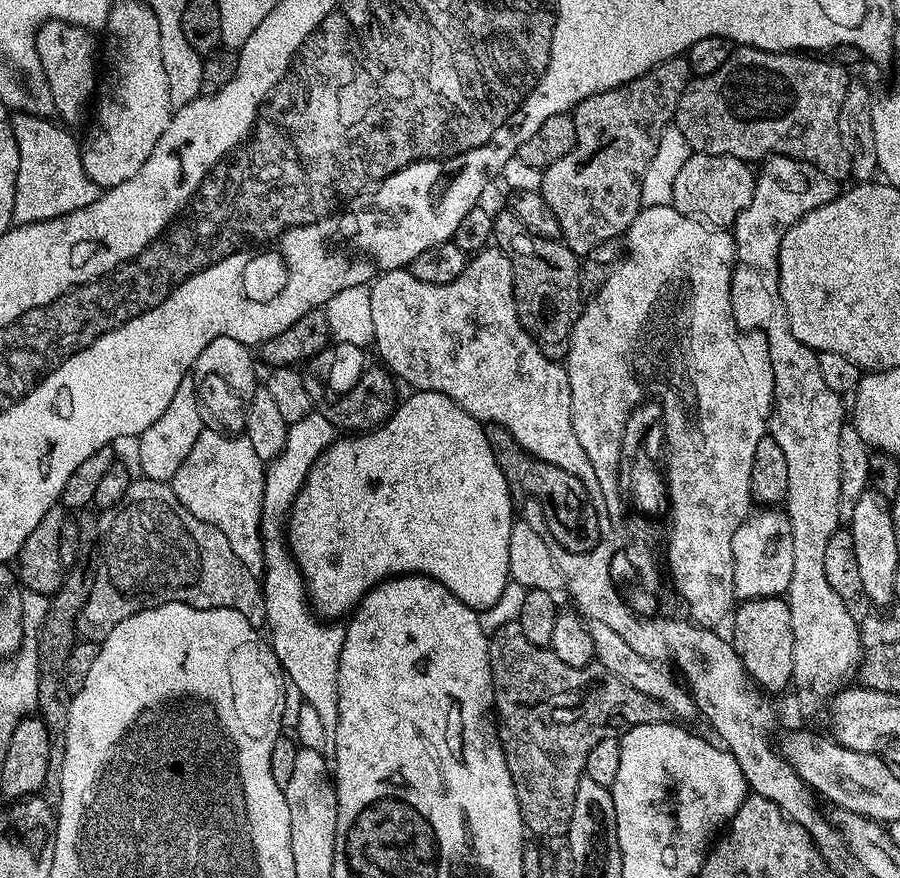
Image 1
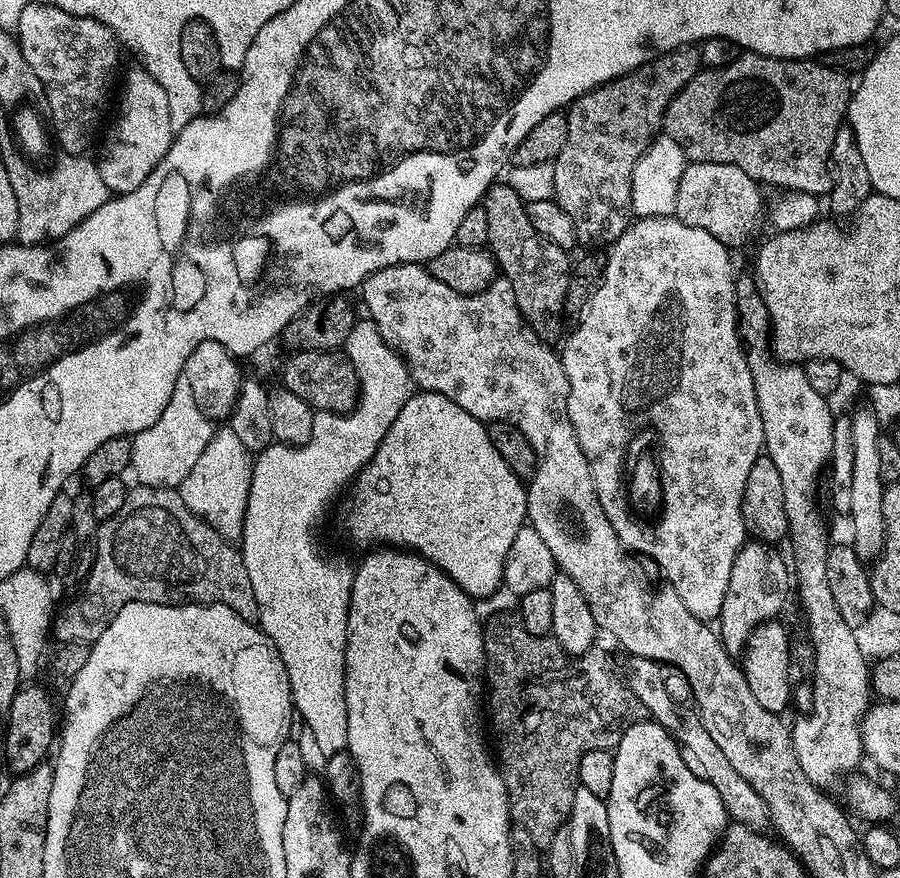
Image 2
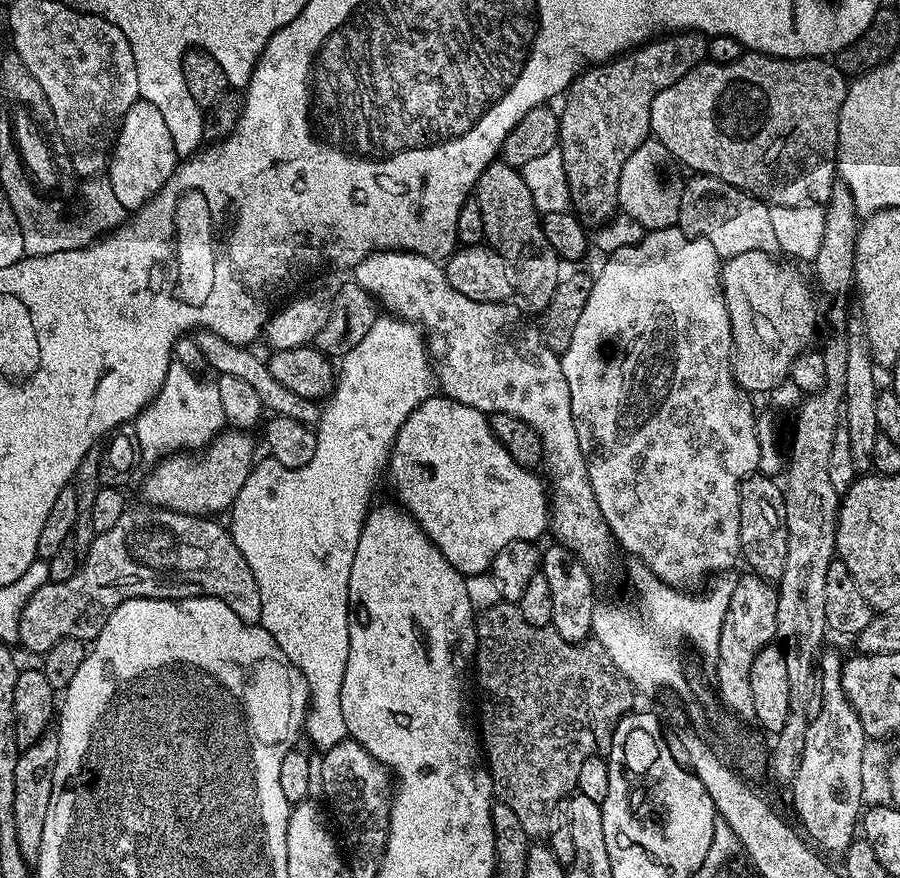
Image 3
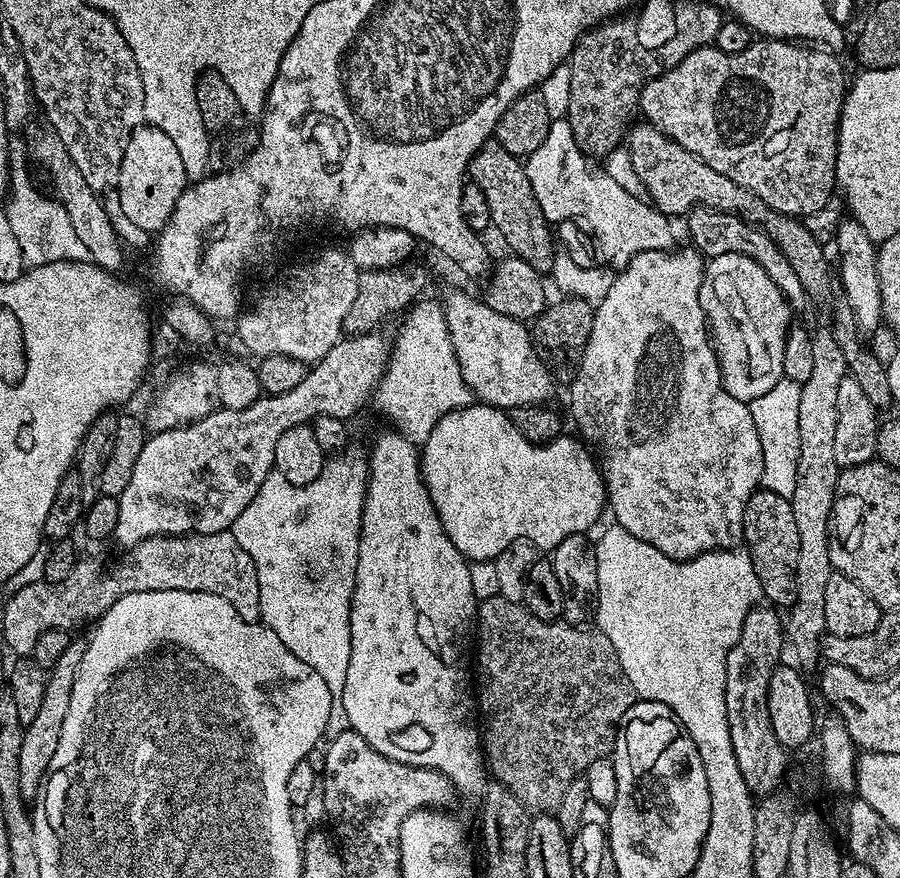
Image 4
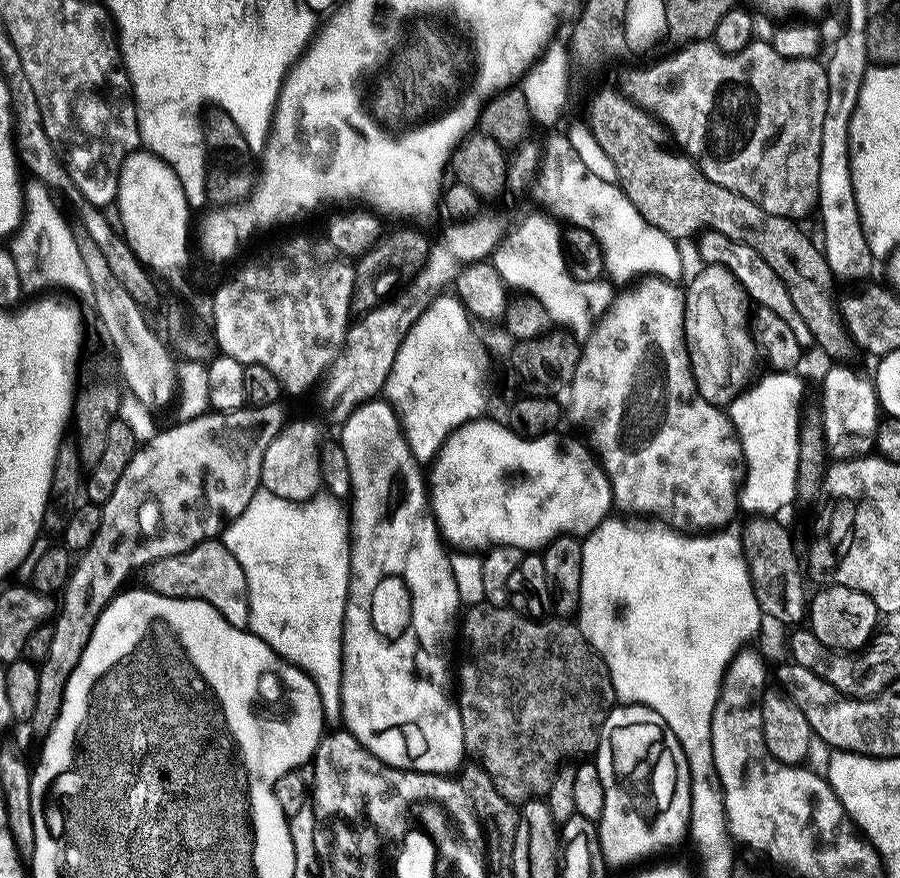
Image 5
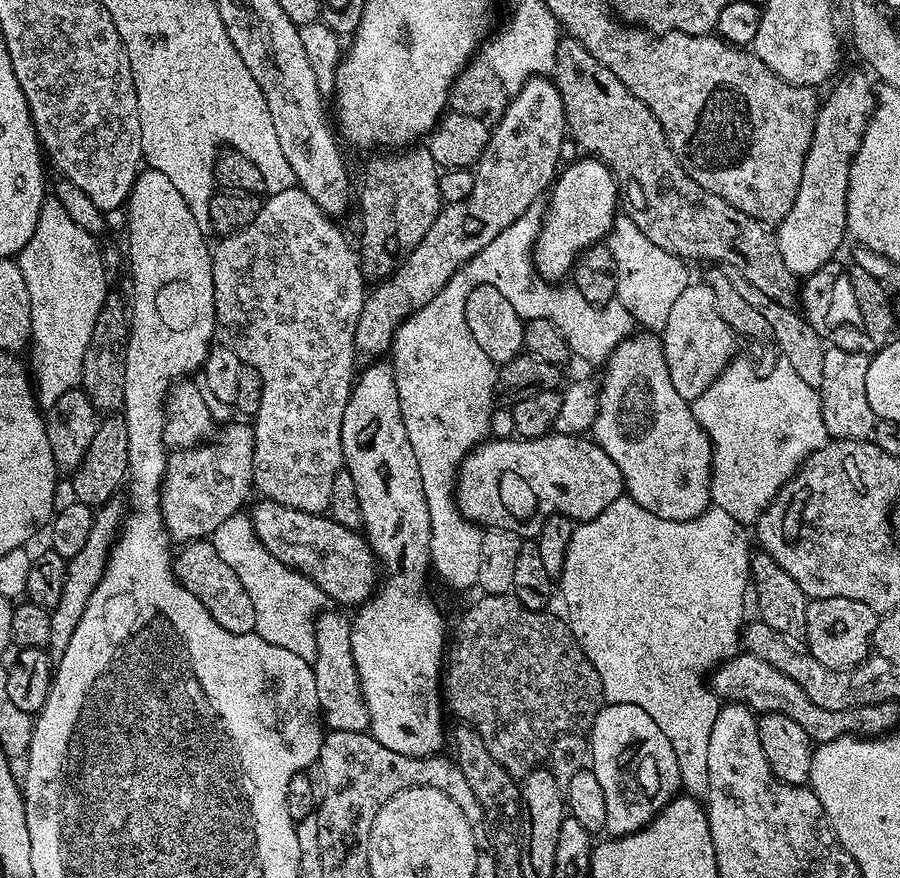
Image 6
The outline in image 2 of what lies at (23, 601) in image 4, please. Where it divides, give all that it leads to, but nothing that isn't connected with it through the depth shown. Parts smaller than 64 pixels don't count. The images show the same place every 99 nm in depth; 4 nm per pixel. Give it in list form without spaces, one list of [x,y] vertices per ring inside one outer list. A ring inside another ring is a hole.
[[[136,486],[129,491],[126,502],[122,502],[122,510],[114,514],[114,518],[103,521],[99,525],[100,533],[96,536],[96,548],[94,547],[94,559],[92,569],[88,571],[86,579],[83,581],[84,593],[77,600],[72,600],[64,609],[57,611],[54,616],[54,636],[57,641],[65,644],[87,644],[92,643],[98,638],[102,638],[102,630],[106,630],[108,623],[113,620],[118,610],[130,602],[150,602],[151,604],[221,604],[230,606],[243,620],[256,624],[260,619],[258,614],[258,598],[254,598],[254,586],[250,586],[250,574],[246,574],[246,566],[241,549],[235,543],[224,540],[207,524],[200,520],[195,514],[186,508],[185,502],[182,502],[179,491],[170,488],[148,488]]]

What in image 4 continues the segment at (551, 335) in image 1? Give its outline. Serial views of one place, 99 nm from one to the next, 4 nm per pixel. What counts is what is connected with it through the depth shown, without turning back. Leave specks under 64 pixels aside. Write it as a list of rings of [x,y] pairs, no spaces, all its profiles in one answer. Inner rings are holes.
[[[489,142],[469,160],[467,175],[471,183],[482,190],[486,206],[490,206],[491,227],[504,239],[507,251],[524,260],[537,273],[547,273],[553,262],[554,236],[538,206],[538,198],[534,198],[534,190],[530,190],[530,178],[526,178],[521,157],[511,156],[502,145]]]

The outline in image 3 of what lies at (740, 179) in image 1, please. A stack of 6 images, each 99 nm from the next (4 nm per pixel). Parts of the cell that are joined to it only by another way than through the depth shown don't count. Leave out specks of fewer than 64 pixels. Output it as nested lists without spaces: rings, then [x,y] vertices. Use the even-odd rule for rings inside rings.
[[[689,175],[680,193],[680,223],[678,227],[690,236],[708,240],[721,258],[737,252],[758,250],[776,254],[780,252],[777,235],[770,222],[770,207],[749,192],[738,190],[713,176]]]

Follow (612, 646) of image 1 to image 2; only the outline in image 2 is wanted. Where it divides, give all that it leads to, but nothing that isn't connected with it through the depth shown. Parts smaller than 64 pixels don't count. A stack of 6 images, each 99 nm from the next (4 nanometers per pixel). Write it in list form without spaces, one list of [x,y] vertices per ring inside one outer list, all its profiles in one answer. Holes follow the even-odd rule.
[[[641,656],[631,657],[630,663],[632,676],[627,677],[630,690],[638,694],[642,706],[646,706],[648,716],[676,739],[686,766],[690,766],[694,774],[698,774],[704,782],[710,782],[718,790],[718,796],[722,798],[722,804],[728,811],[729,821],[745,824],[753,830],[769,827],[770,817],[766,802],[762,802],[762,798],[758,798],[758,790],[754,790],[754,786],[750,786],[750,782],[746,782],[746,778],[742,778],[742,774],[738,774],[734,766],[730,766],[726,754],[722,754],[721,748],[714,743],[714,738],[710,738],[706,726],[702,726],[700,711],[696,709],[696,702],[692,699],[692,688],[682,673],[669,664]]]

